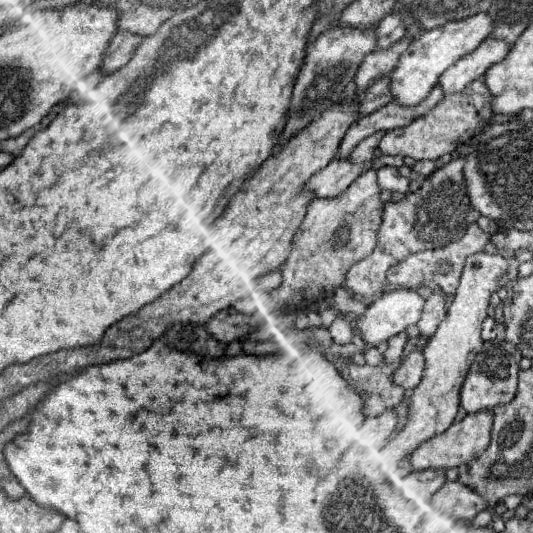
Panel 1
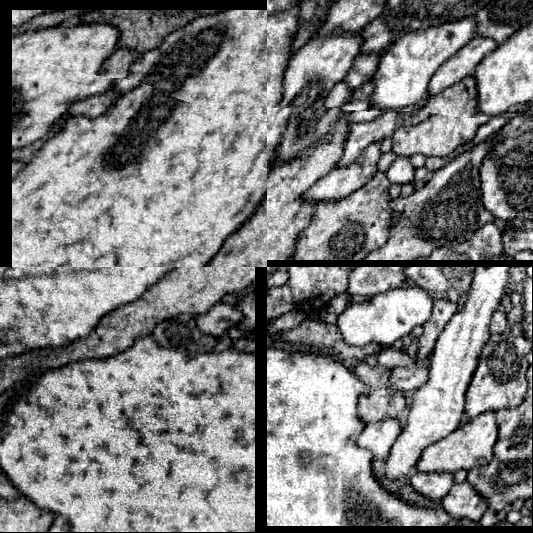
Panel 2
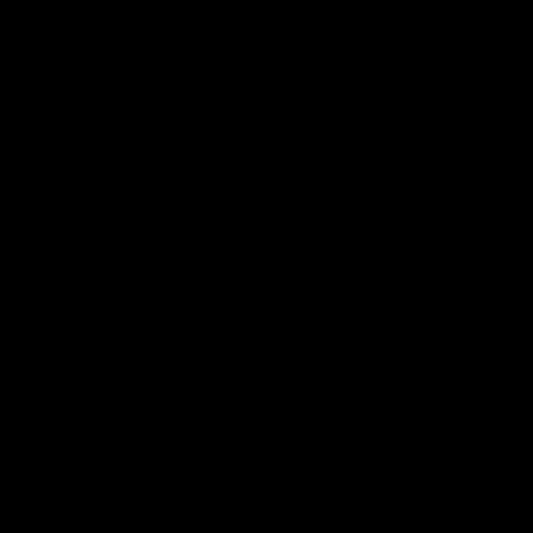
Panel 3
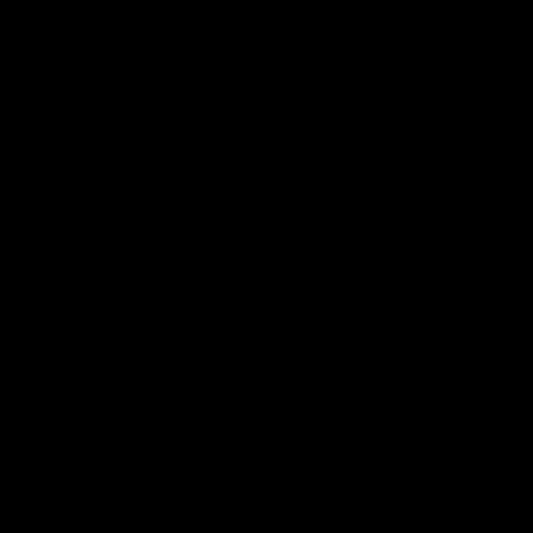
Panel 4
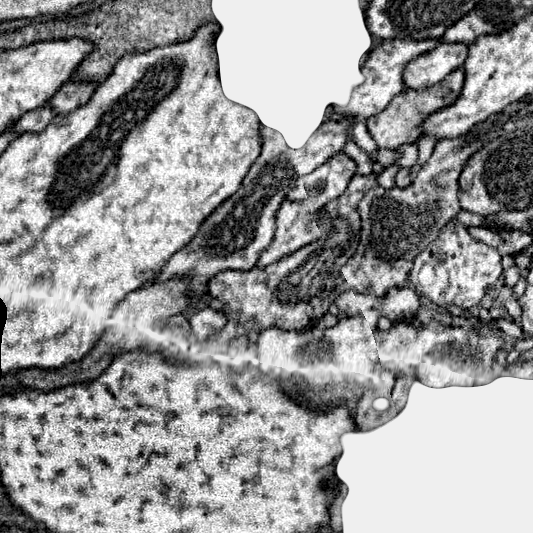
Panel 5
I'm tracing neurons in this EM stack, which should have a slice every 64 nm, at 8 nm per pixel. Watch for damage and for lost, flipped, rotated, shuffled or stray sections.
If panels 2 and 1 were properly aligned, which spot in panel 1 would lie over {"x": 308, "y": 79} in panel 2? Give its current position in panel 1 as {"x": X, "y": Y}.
{"x": 312, "y": 83}

